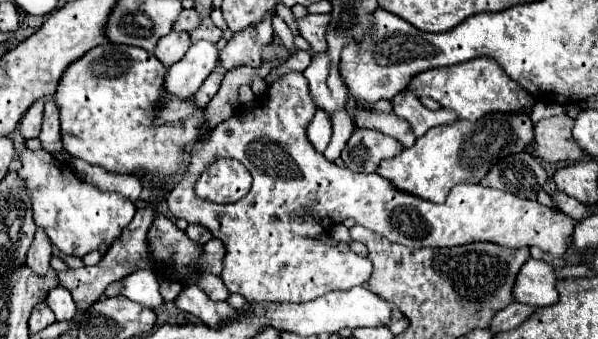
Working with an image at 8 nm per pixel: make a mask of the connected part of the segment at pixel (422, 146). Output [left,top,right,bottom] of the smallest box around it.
[377,107,533,203]

